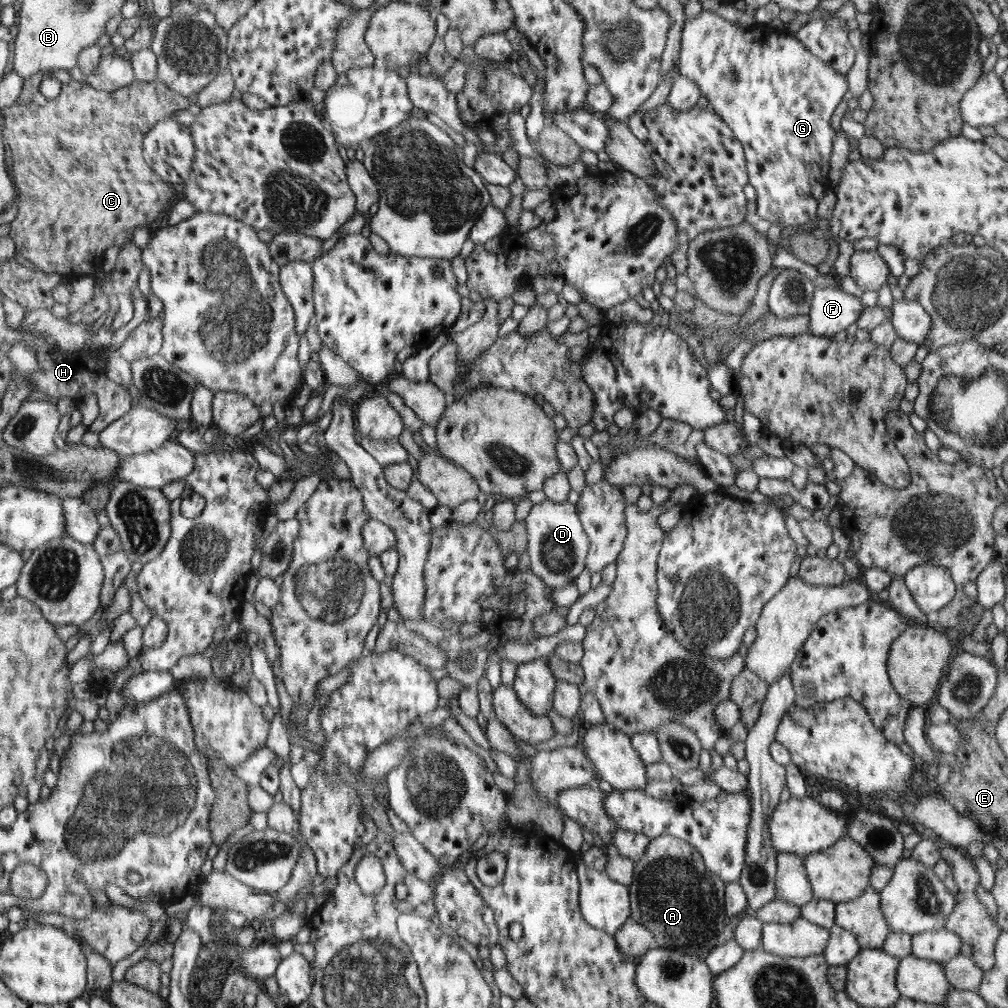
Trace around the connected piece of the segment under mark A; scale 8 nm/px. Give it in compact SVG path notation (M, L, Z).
M663 835L646 847L640 860L635 861L633 881L629 884L631 918L645 926L654 936L654 945L666 950L698 956L703 961L708 953L720 943L720 932L726 924L725 882L713 872L706 870L701 854L686 841L671 835Z

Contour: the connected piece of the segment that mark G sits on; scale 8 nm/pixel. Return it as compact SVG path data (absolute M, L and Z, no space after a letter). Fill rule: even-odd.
M703 10L694 19L684 21L681 37L681 49L679 75L690 79L694 85L698 86L702 97L708 99L710 106L714 109L720 118L724 119L724 123L732 130L736 139L742 143L744 148L745 161L749 183L755 188L757 194L756 204L758 205L757 214L764 220L771 223L782 225L782 227L791 226L793 230L801 229L806 223L816 218L818 203L824 198L824 193L831 188L828 172L830 172L830 156L833 150L834 139L836 139L837 130L832 128L830 120L837 106L843 100L844 95L848 92L848 84L846 77L831 68L827 63L821 61L814 56L794 35L787 34L784 31L766 26L763 30L744 29L738 25L728 21L711 11Z

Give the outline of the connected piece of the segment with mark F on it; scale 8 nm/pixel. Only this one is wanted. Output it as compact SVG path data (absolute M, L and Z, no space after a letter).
M817 287L809 310L809 332L816 336L832 337L846 330L860 318L865 306L860 297L834 287Z

